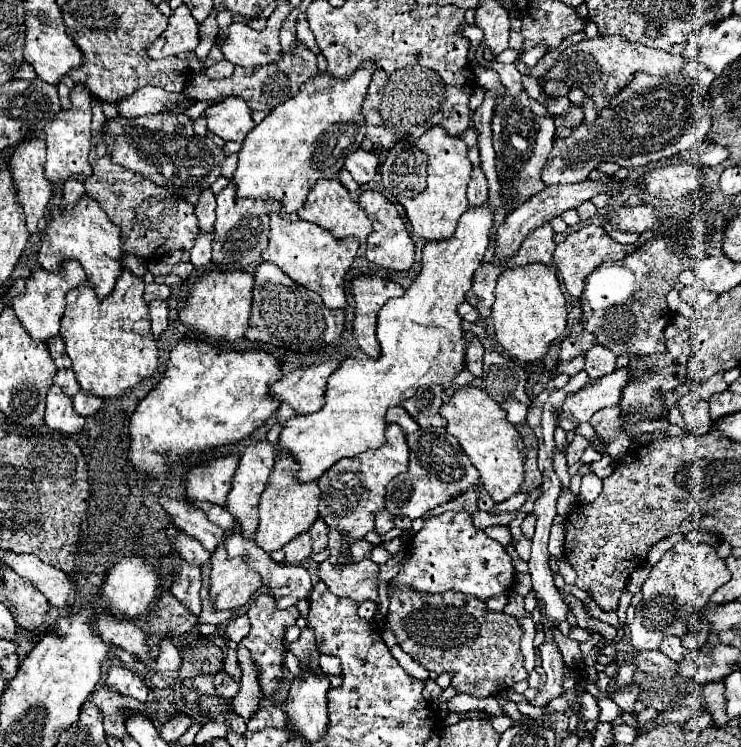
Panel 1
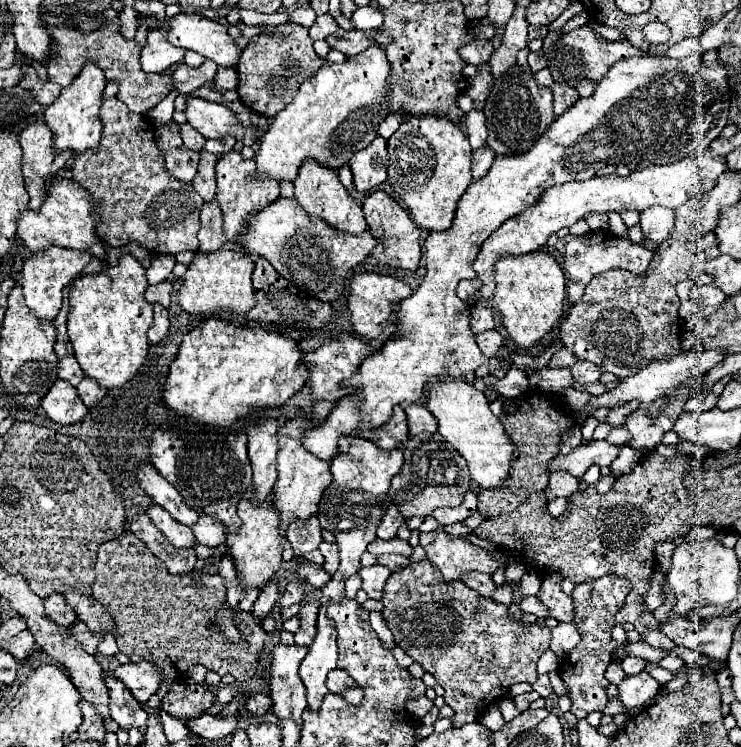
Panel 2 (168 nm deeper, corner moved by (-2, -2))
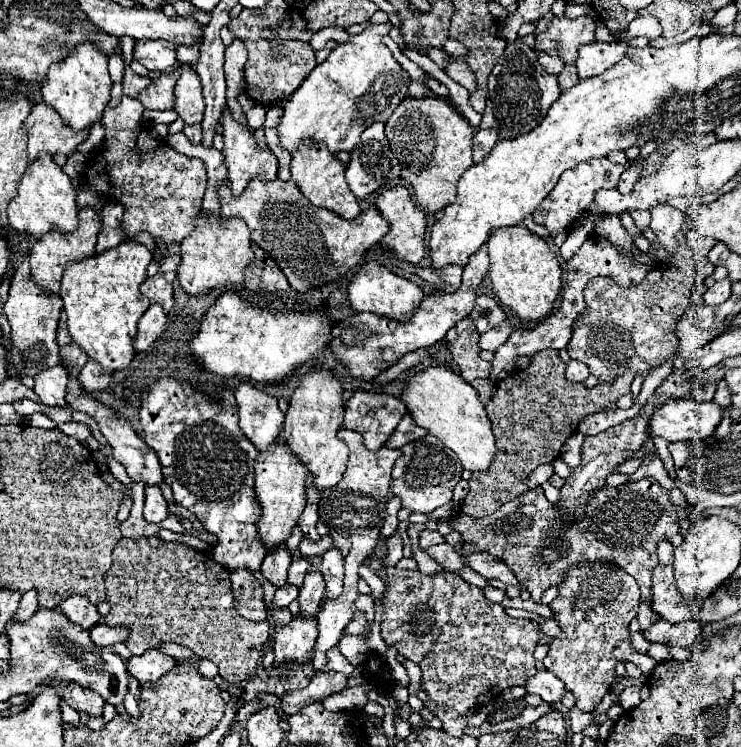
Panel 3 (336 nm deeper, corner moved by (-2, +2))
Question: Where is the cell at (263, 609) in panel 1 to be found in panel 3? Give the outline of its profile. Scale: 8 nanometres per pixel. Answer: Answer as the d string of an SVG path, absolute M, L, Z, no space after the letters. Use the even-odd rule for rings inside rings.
M283 546L281 552L269 552L261 564L261 574L267 578L275 588L283 586L287 582L287 568L291 564L291 552Z

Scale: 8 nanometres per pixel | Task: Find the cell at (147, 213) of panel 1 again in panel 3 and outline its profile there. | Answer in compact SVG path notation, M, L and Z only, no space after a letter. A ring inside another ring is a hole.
M123 96L115 108L105 108L103 128L105 140L89 164L81 190L95 190L123 206L121 230L133 238L139 232L149 232L165 244L183 242L193 230L201 212L201 200L207 186L205 164L199 158L177 154L165 140L155 138L143 122L143 104Z

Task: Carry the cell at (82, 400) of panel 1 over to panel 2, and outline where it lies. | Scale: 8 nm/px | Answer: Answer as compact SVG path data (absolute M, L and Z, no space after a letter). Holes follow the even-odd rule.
M85 376L85 378L79 382L77 392L79 392L79 398L83 400L83 404L85 404L87 408L95 406L95 404L105 396L105 390L103 390L95 380L91 380L89 376Z

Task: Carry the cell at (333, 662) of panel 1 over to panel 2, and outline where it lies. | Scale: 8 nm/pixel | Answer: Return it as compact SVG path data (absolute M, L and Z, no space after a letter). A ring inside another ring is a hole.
M339 668L331 670L329 676L327 676L327 688L329 688L331 694L343 694L347 688L355 688L355 686L357 686L355 680Z

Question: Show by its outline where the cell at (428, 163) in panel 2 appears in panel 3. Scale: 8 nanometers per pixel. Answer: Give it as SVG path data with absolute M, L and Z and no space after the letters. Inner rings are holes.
M423 96L423 98L407 98L403 100L391 118L385 124L385 136L391 144L391 150L395 158L403 164L401 176L407 176L407 184L411 188L413 184L413 196L415 202L427 210L427 212L439 212L445 206L455 202L455 186L457 180L463 176L463 172L473 166L471 160L471 138L473 138L473 128L467 124L467 120L453 108L449 106L443 98L437 96Z

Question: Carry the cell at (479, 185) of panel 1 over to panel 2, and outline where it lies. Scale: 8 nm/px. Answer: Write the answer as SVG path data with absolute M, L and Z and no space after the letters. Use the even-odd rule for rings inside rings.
M487 146L473 150L473 154L471 154L473 180L479 180L479 178L483 178L489 172L493 158L495 158L495 152L491 152L491 148L487 148Z

